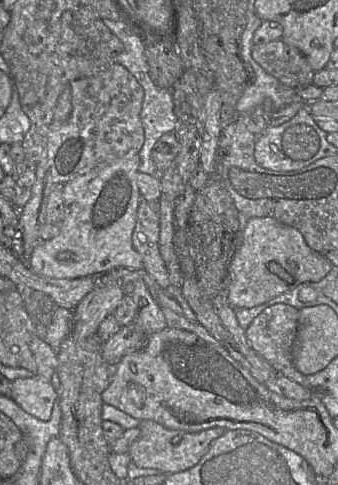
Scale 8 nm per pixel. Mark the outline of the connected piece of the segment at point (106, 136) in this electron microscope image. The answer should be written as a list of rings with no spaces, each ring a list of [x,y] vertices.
[[[114,63],[99,75],[72,81],[70,87],[71,115],[66,122],[54,125],[49,132],[44,158],[36,165],[31,198],[19,212],[23,261],[28,262],[33,250],[41,242],[40,231],[45,222],[48,198],[57,184],[67,183],[127,153],[139,153],[145,142],[141,122],[144,89],[125,67]]]

